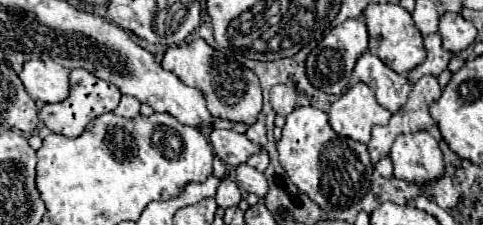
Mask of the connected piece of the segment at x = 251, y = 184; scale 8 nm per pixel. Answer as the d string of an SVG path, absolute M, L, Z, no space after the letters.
M240 164L236 168L236 182L240 184L242 190L254 192L258 198L264 198L268 192L266 176L262 172L258 172L256 168L250 168L248 164Z

